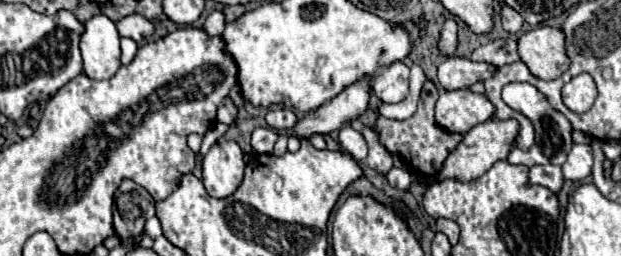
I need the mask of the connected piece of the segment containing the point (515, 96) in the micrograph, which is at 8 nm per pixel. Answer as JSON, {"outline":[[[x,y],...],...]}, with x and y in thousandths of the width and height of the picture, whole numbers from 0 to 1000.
{"outline":[[[816,328],[810,344],[810,398],[816,414],[826,414],[826,430],[833,430],[836,445],[842,445],[849,461],[858,461],[858,477],[865,477],[865,523],[868,531],[881,531],[881,539],[865,539],[865,563],[855,586],[849,586],[849,594],[826,578],[820,594],[816,625],[823,641],[849,641],[849,648],[858,648],[858,641],[900,641],[903,648],[910,633],[916,586],[923,578],[923,547],[919,547],[923,500],[919,500],[916,469],[903,438],[890,430],[884,414],[881,383],[855,328]]]}

